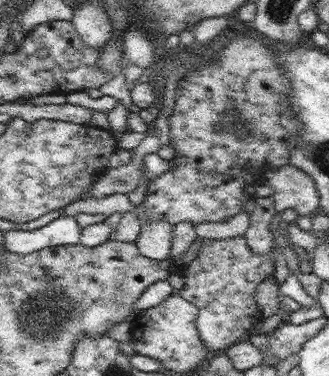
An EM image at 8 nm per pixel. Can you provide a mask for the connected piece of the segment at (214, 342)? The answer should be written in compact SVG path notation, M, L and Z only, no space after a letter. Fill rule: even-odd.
M244 235L222 240L200 239L200 249L197 257L181 270L185 284L179 294L198 307L197 329L199 330L199 336L212 355L223 353L226 348L234 343L238 343L244 336L252 333L252 328L263 319L255 294L259 283L273 276L275 269L274 260L275 256L273 253L259 255L252 252Z

